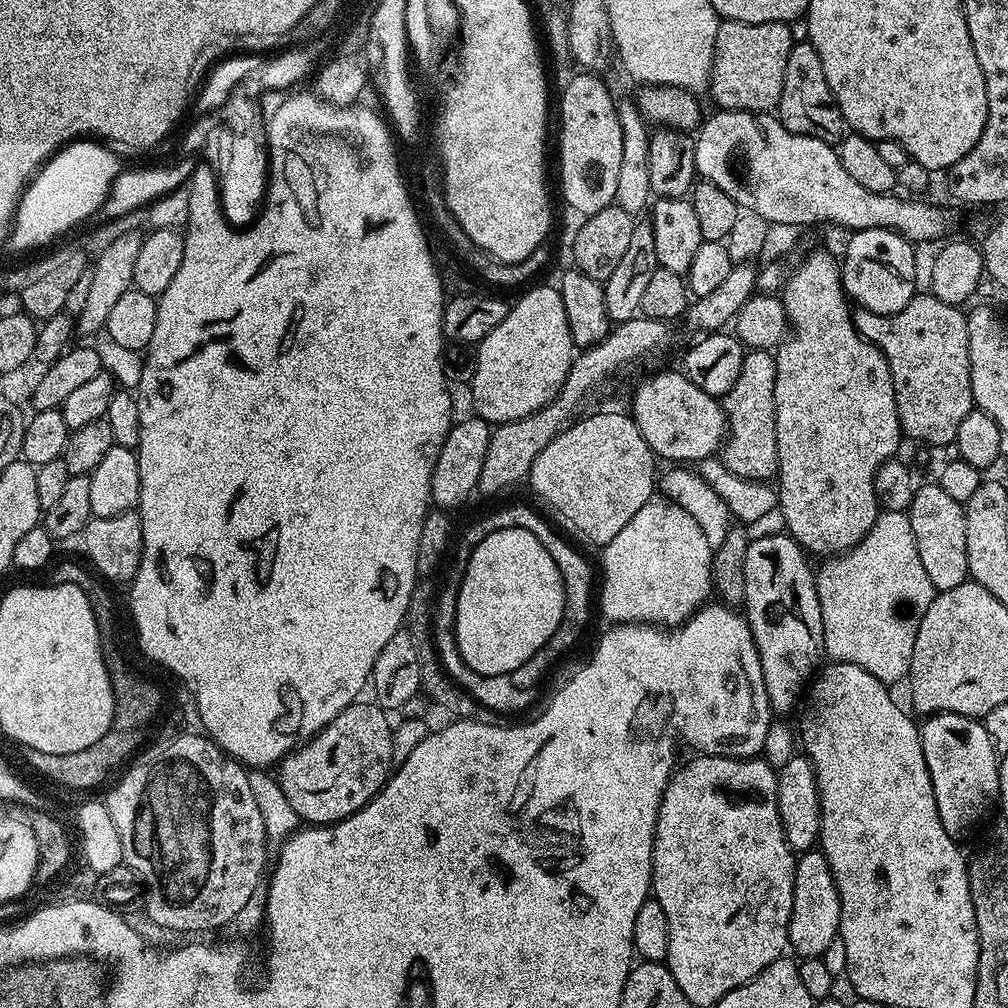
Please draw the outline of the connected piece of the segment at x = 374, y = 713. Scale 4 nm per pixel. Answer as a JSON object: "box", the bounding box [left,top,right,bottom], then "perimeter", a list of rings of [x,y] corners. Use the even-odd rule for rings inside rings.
{"box":[278,704,394,826],"perimeter":[[[352,704],[334,722],[327,724],[318,735],[312,737],[306,744],[300,745],[289,752],[278,765],[278,781],[282,792],[286,794],[286,802],[296,811],[301,821],[312,826],[336,824],[360,811],[368,805],[383,790],[388,783],[388,777],[394,771],[392,761],[392,731],[393,725],[388,724],[389,713],[379,704]]]}

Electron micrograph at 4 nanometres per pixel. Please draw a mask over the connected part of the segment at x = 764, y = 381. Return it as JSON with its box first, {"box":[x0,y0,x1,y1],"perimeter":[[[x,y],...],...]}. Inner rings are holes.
{"box":[722,350,778,482],"perimeter":[[[768,350],[745,351],[738,382],[722,397],[726,439],[722,445],[722,459],[726,470],[738,478],[768,482],[777,475],[778,434],[774,410],[774,378],[776,358]]]}

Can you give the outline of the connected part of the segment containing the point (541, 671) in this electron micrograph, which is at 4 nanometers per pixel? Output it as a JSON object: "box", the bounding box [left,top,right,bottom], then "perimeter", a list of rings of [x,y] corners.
{"box":[488,504,594,689],"perimeter":[[[520,504],[514,505],[513,508],[500,508],[497,512],[490,513],[488,520],[490,522],[489,525],[492,526],[522,526],[526,530],[530,530],[534,534],[534,538],[538,538],[538,542],[542,542],[542,546],[546,546],[546,551],[550,553],[550,558],[554,558],[564,583],[564,620],[558,626],[558,630],[554,635],[548,639],[548,645],[542,650],[538,650],[530,658],[526,658],[526,662],[522,662],[522,666],[518,666],[518,670],[514,670],[510,674],[514,686],[535,689],[537,687],[536,683],[547,674],[548,667],[563,652],[568,652],[575,646],[576,639],[580,636],[580,628],[584,628],[588,624],[588,615],[591,614],[592,608],[594,612],[592,568],[588,565],[587,558],[578,549],[571,548],[532,508],[523,508]]]}

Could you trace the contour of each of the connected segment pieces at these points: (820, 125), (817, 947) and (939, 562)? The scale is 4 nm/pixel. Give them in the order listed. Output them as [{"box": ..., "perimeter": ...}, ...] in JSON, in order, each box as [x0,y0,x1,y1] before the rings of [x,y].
[{"box":[778,44,846,146],"perimeter":[[[793,44],[790,58],[786,58],[786,78],[782,82],[782,94],[778,105],[778,118],[794,134],[818,138],[833,146],[839,145],[846,135],[844,115],[826,82],[822,70],[822,58],[812,44]]]},{"box":[788,850,840,958],"perimeter":[[[819,850],[799,853],[794,870],[794,906],[790,910],[788,942],[800,958],[820,958],[838,940],[840,931],[840,899],[828,859]]]},{"box":[907,482,969,591],"perimeter":[[[939,482],[921,483],[910,502],[907,514],[914,530],[914,542],[918,542],[918,558],[922,558],[922,567],[925,568],[926,575],[936,591],[954,590],[954,586],[966,583],[969,574],[966,562],[964,505],[948,497]]]}]

